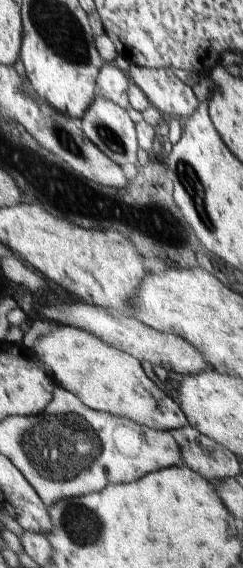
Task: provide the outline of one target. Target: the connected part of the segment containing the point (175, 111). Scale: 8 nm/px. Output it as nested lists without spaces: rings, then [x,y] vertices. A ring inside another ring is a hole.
[[[129,66],[129,80],[145,94],[147,102],[165,118],[191,116],[199,100],[193,90],[183,84],[171,70]]]

